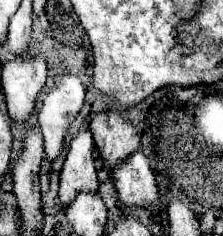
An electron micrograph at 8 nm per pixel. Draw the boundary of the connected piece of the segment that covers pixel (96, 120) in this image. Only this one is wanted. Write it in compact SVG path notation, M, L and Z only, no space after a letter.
M114 109L98 111L90 121L90 131L108 171L110 165L118 161L118 157L134 153L134 149L138 149L140 145L140 135L136 127L120 111Z

